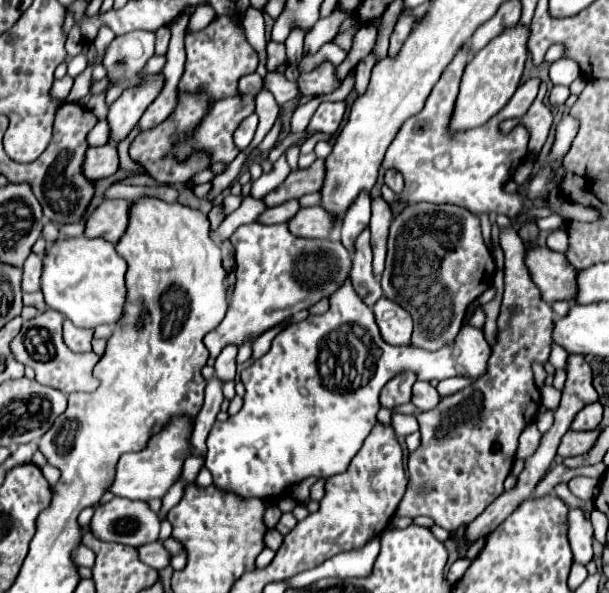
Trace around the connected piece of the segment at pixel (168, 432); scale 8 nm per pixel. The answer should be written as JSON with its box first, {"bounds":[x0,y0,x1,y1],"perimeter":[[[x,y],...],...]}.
{"bounds":[107,417,191,501],"perimeter":[[[175,417],[175,421],[171,421],[167,429],[155,435],[143,451],[125,453],[119,459],[113,485],[107,491],[113,493],[115,497],[125,497],[131,501],[161,499],[181,475],[183,461],[187,459],[189,453],[189,437],[191,437],[191,423],[187,421],[187,417]]]}

